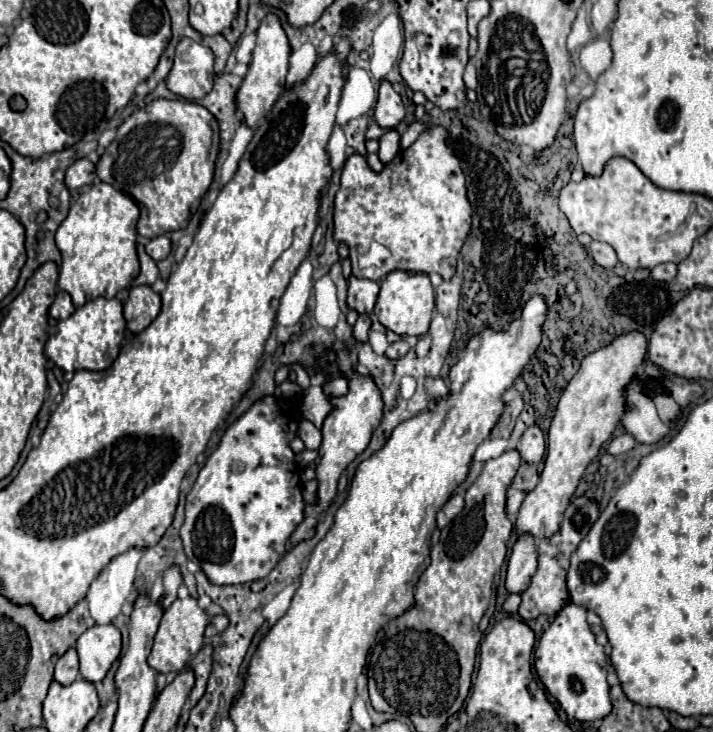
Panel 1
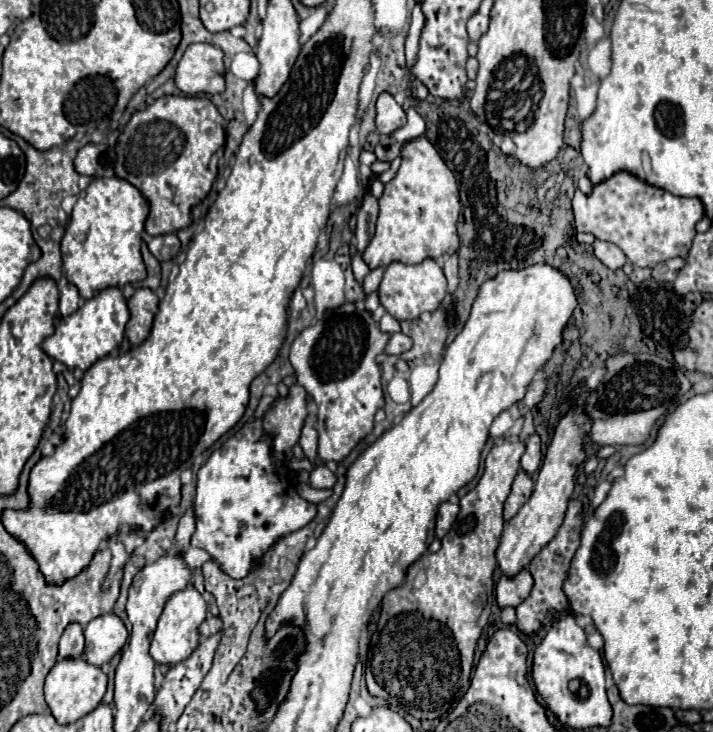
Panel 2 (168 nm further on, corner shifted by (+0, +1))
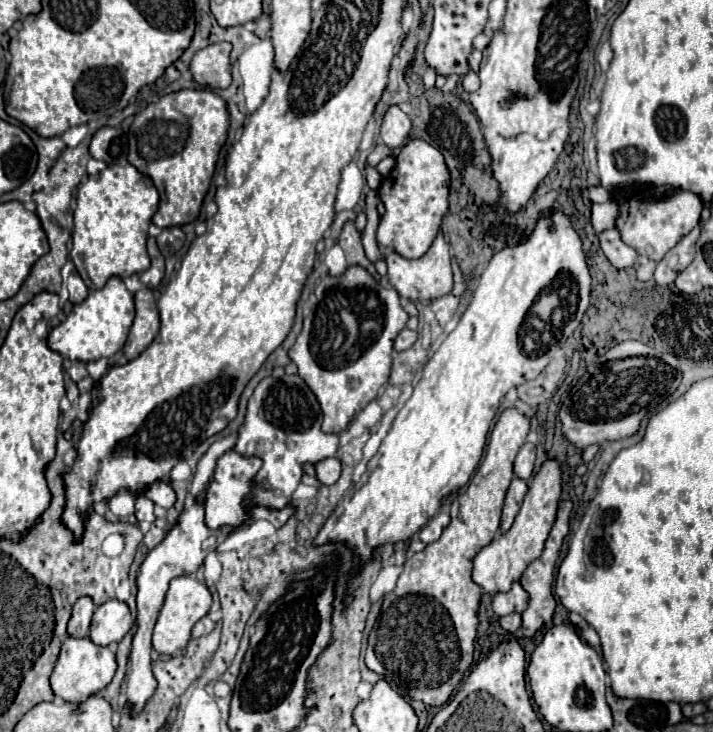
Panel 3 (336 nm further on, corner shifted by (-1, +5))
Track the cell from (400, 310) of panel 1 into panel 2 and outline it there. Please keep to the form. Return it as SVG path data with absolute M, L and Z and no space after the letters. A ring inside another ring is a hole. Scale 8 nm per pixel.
M428 258L420 264L402 264L392 262L386 266L384 278L380 282L380 302L384 308L398 320L414 320L422 312L434 312L446 296L446 276L436 260Z

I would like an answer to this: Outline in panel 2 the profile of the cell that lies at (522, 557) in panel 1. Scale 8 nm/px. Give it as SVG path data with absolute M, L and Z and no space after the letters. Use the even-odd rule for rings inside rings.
M522 570L516 578L500 578L498 584L496 584L496 600L498 600L498 606L500 608L506 608L506 606L518 606L522 604L528 596L530 596L530 590L532 590L532 576L528 570Z

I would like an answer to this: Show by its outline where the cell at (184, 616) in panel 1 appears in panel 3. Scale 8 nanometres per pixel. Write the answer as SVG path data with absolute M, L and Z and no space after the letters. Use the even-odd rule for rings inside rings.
M181 576L175 578L169 586L169 592L165 596L165 604L161 608L161 614L157 618L155 630L153 630L153 648L159 654L177 654L181 652L187 642L191 640L191 630L197 620L201 620L211 608L211 592L205 584L197 582L193 576Z

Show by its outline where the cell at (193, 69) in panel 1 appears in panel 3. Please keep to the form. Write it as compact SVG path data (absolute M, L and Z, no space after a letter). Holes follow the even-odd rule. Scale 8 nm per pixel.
M209 44L195 52L191 58L191 74L193 80L207 88L227 88L231 84L231 62L229 62L231 44Z

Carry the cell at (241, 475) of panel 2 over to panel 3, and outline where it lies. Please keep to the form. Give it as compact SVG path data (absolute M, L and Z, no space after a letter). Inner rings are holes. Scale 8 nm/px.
M227 450L217 460L217 466L215 466L215 472L213 472L211 480L209 480L209 486L207 486L207 492L205 492L205 502L203 502L205 504L205 524L211 530L219 530L223 526L229 526L233 530L249 528L257 520L267 520L275 528L281 528L293 516L293 512L295 512L293 504L287 504L281 510L275 510L275 508L269 508L269 506L259 506L259 504L245 504L249 500L251 490L255 488L253 478L261 470L261 464L263 464L261 458L257 458L257 456L241 456L235 450Z

